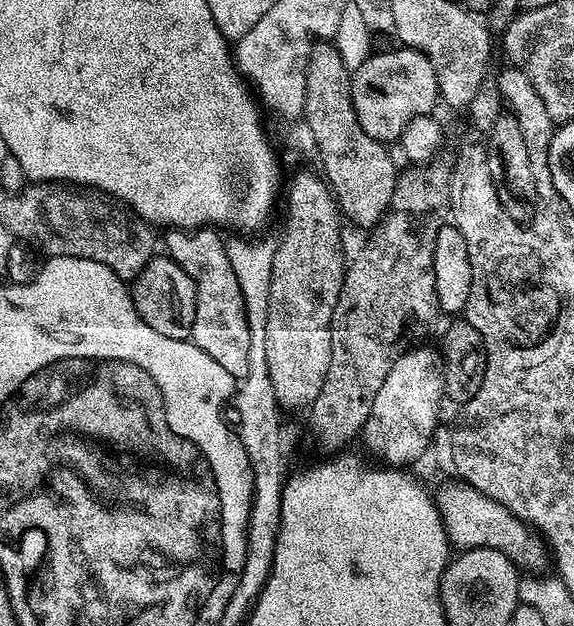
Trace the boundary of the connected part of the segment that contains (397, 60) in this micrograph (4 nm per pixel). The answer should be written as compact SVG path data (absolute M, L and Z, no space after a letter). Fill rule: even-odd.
M398 48L388 54L372 53L351 75L351 99L357 112L357 120L369 136L373 134L395 134L395 106L407 106L407 94L411 94L411 106L427 102L431 94L436 102L440 101L438 80L433 65L418 50ZM403 78L419 78L419 86L399 86Z

